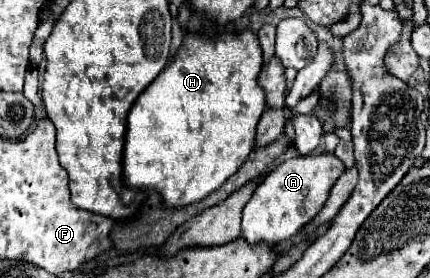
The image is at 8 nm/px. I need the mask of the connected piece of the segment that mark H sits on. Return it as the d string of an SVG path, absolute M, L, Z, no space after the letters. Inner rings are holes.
M243 29L241 33L233 33L233 35L195 35L195 33L185 33L181 47L177 49L173 61L163 69L163 73L137 97L137 101L133 103L129 117L127 117L127 137L125 137L125 157L123 157L123 171L125 171L125 183L133 189L155 189L161 193L163 197L163 205L173 205L173 207L181 207L187 203L195 203L201 201L201 197L207 197L209 193L213 193L215 189L219 189L227 177L231 177L247 159L247 155L253 151L255 147L255 131L257 131L257 123L261 119L261 113L265 111L265 93L261 91L261 85L257 83L259 71L263 65L263 51L261 45L257 41L257 33L253 33L251 29Z

